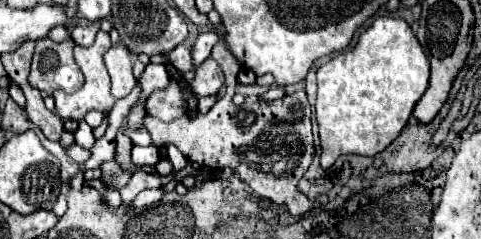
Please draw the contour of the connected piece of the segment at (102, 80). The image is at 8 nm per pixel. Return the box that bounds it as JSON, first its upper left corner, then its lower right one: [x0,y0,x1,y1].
[55,30,115,120]

